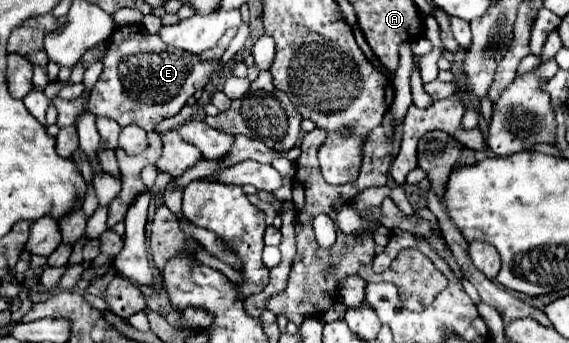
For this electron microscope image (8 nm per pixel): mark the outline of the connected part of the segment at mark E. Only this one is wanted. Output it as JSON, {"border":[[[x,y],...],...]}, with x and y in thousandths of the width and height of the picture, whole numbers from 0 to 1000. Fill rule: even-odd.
{"border":[[[246,67],[200,85],[179,184],[183,201],[162,259],[155,324],[169,341],[193,341],[211,370],[243,364],[260,388],[267,388],[281,353],[306,341],[327,294],[369,236],[369,219],[387,190],[351,184],[344,160],[327,160],[285,125],[278,102],[260,96]]]}

